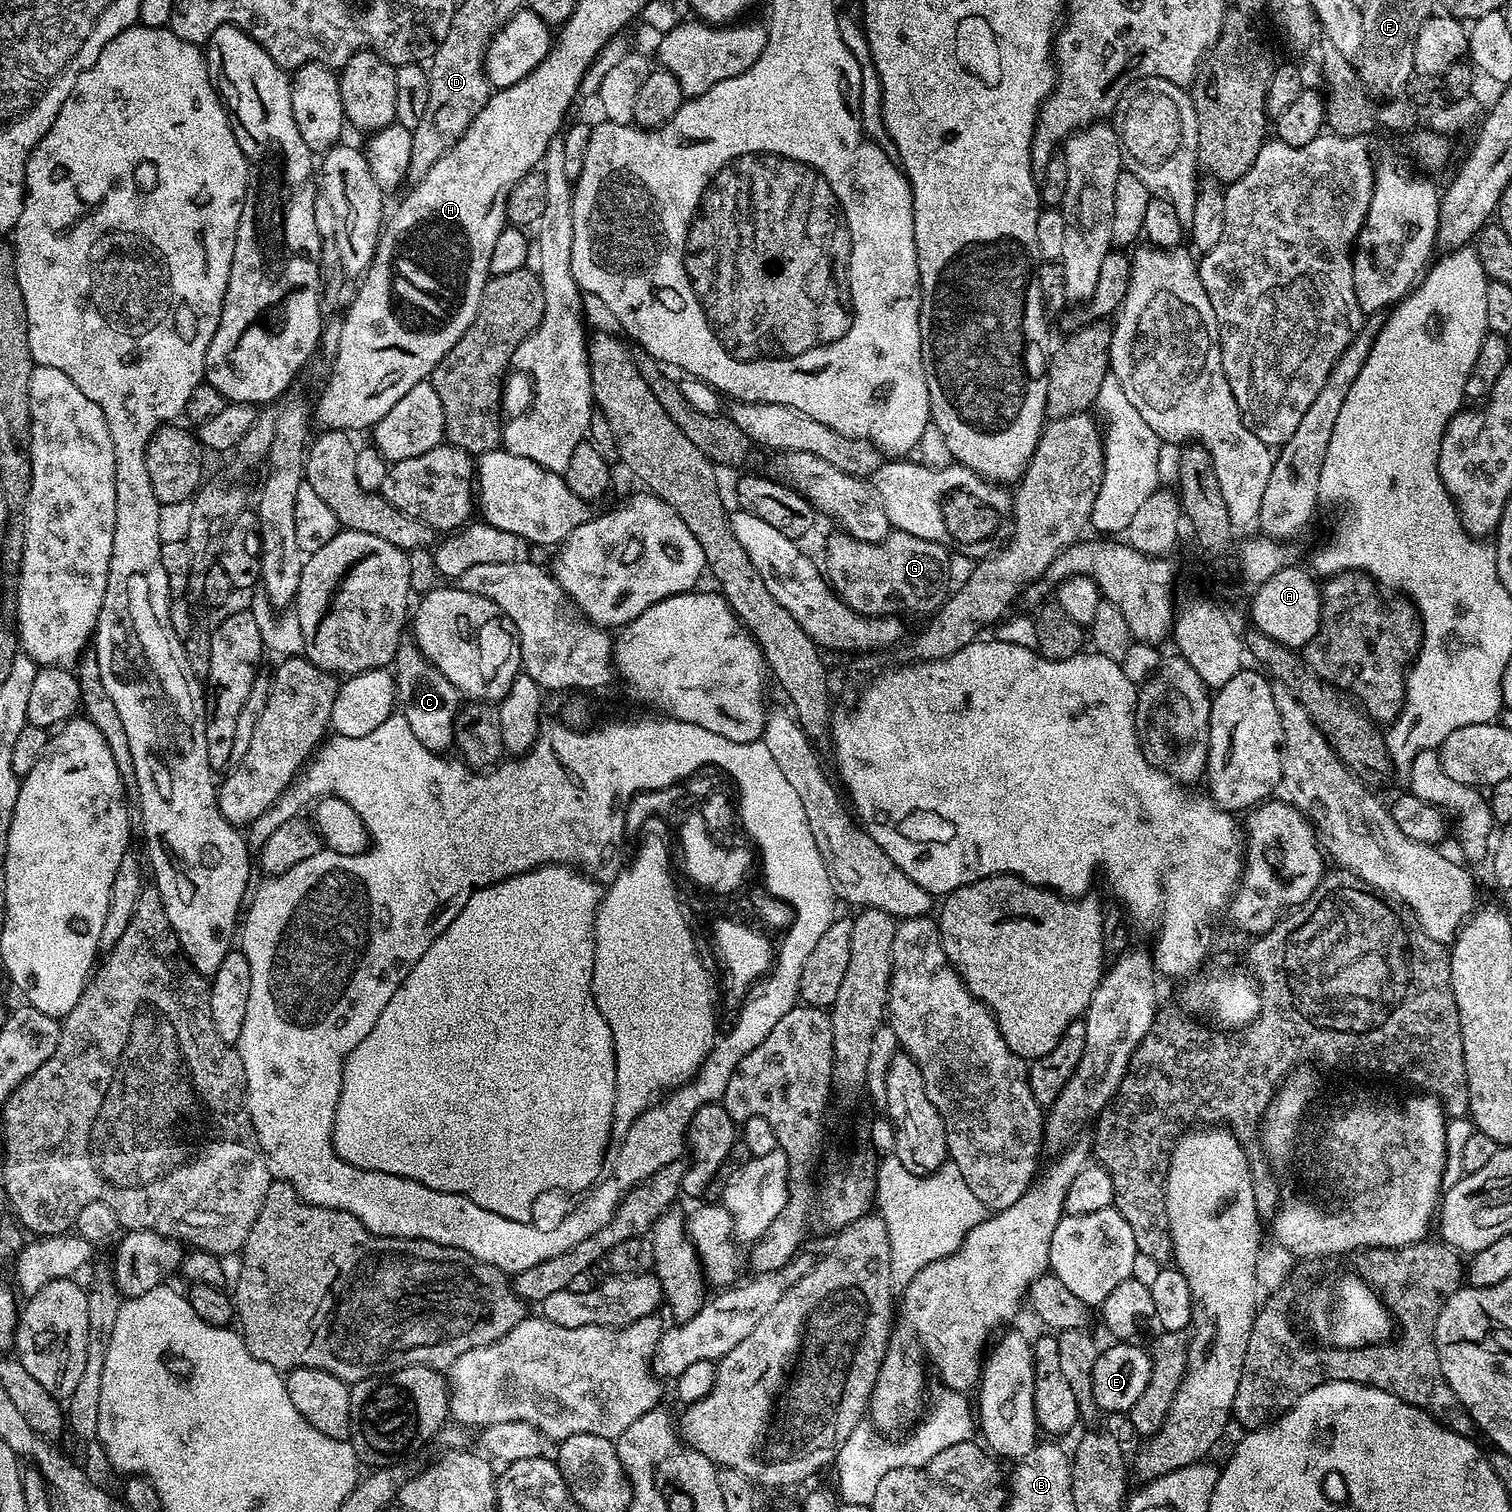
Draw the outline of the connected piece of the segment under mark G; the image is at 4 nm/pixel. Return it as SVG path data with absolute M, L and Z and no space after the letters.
M895 530L889 531L888 537L882 543L866 543L854 539L848 533L837 533L826 542L822 566L833 591L859 616L886 616L904 612L928 612L927 614L932 614L937 608L941 608L944 601L948 599L950 595L949 549L930 542L926 538L914 538L914 534Z

